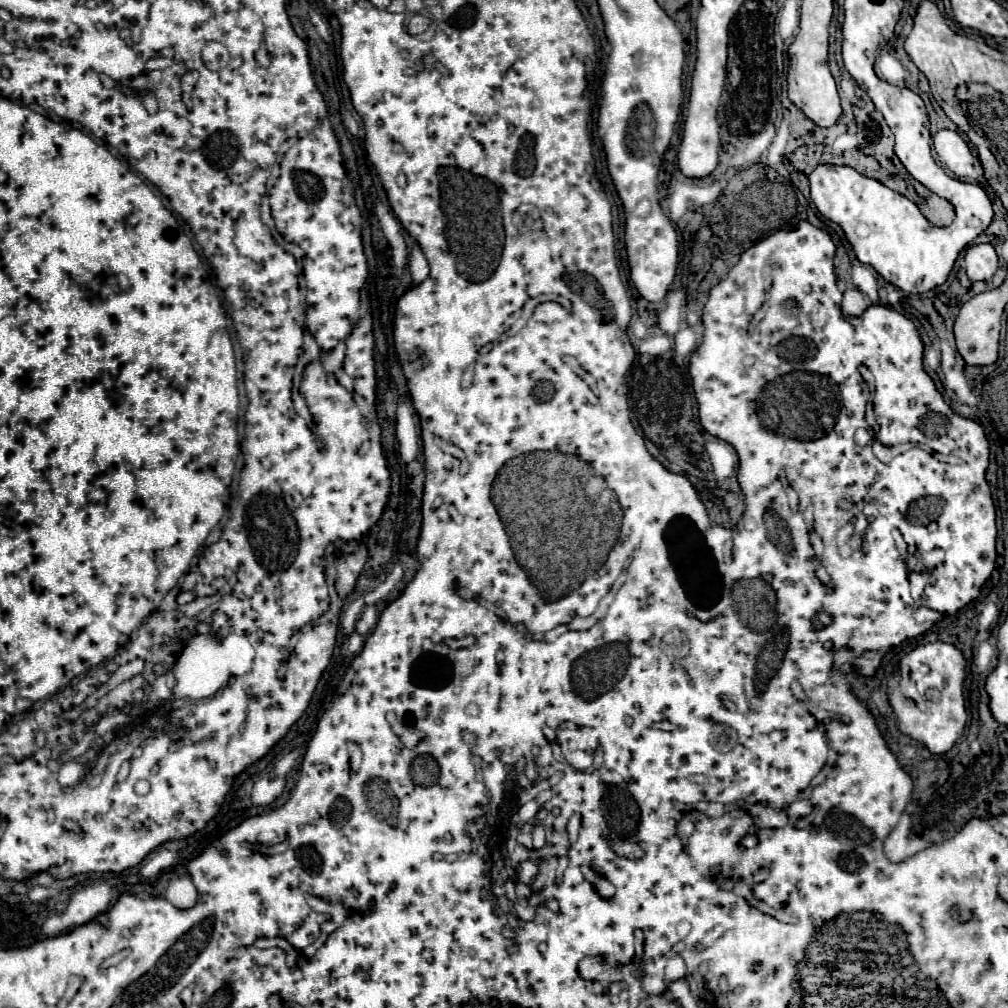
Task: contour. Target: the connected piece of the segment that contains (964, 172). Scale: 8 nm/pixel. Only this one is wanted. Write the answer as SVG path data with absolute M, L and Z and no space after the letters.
M939 130L933 138L935 152L957 178L965 178L973 172L973 156L967 142L955 130Z

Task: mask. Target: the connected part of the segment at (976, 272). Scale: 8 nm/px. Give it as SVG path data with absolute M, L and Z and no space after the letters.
M971 244L965 252L965 272L969 280L991 280L997 270L997 254L991 244Z

